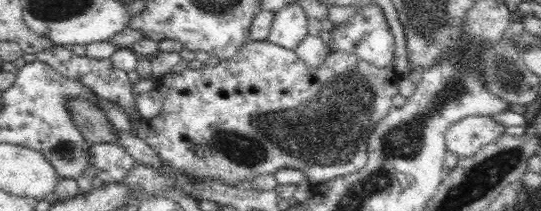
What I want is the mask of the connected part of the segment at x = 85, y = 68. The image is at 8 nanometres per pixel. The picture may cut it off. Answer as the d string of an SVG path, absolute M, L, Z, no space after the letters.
M55 45L54 48L44 50L44 52L37 52L29 57L29 59L45 62L58 72L58 74L66 78L75 79L76 82L81 82L99 97L116 103L124 113L137 110L132 84L129 81L127 73L124 70L116 68L110 59L96 60L88 58L86 55L78 56L68 46L61 47L60 45Z

